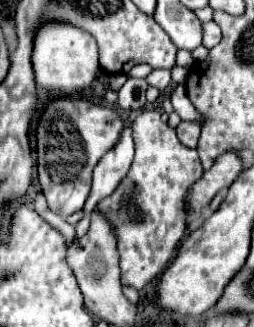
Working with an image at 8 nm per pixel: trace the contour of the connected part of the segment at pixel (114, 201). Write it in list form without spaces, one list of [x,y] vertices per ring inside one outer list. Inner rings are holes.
[[[157,109],[143,111],[133,121],[133,139],[135,139],[135,161],[127,173],[127,177],[121,181],[121,185],[115,189],[111,197],[101,201],[99,209],[101,213],[113,223],[117,233],[117,251],[119,251],[119,263],[121,263],[121,283],[131,285],[137,291],[141,291],[147,283],[151,283],[165,265],[173,259],[175,249],[185,233],[185,195],[189,187],[203,175],[203,167],[199,163],[197,151],[187,149],[175,135],[175,129],[167,127],[161,121],[161,115]]]

